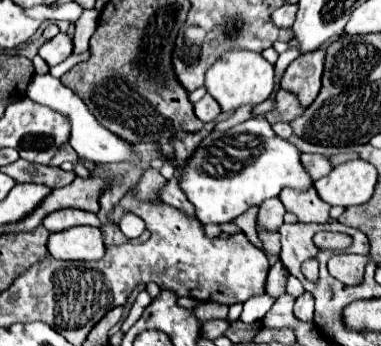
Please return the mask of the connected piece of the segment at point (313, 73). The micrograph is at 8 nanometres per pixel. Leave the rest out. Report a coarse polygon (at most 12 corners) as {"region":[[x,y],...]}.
{"region":[[326,49],[296,57],[280,87],[308,107],[320,93]]}

